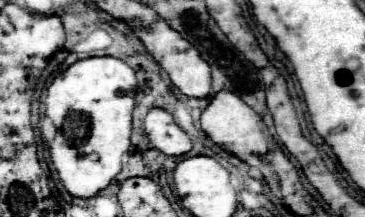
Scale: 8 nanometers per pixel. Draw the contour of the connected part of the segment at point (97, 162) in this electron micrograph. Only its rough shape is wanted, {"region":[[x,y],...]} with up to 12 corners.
{"region":[[87,57],[57,75],[51,159],[95,197],[131,147],[135,71]]}

